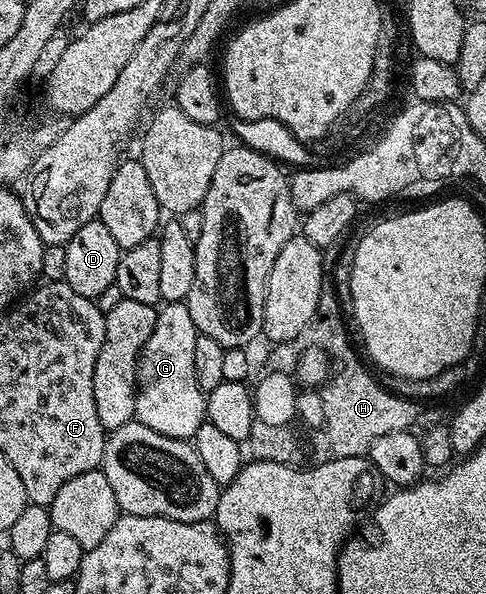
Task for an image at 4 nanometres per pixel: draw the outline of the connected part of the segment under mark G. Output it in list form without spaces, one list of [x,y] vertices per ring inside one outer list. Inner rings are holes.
[[[170,301],[161,304],[156,314],[154,331],[150,331],[150,339],[146,339],[140,352],[140,363],[136,366],[135,420],[150,427],[150,431],[158,431],[158,435],[179,441],[195,438],[202,420],[202,394],[194,371],[194,343],[197,336],[194,319],[190,319],[190,311],[185,302]]]

